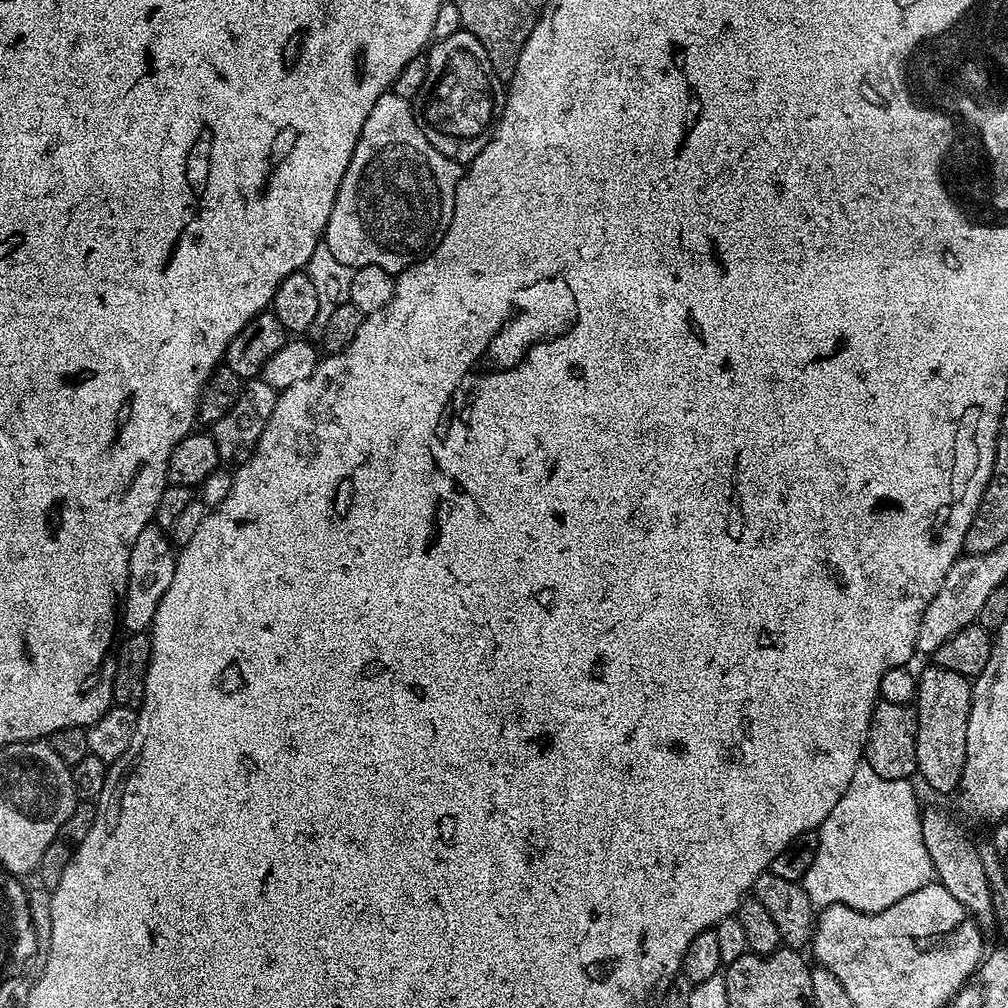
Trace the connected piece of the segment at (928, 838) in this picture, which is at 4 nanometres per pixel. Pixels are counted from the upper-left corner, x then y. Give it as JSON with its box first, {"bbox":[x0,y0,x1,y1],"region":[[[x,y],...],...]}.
{"bbox":[920,808,993,925],"region":[[[940,808],[923,809],[920,821],[922,822],[922,842],[926,842],[926,854],[932,859],[932,870],[935,879],[958,902],[965,912],[971,914],[981,925],[993,923],[990,886],[987,885],[985,871],[982,870],[982,861],[978,856],[976,844],[964,837],[964,832],[956,824],[948,821],[948,816]]]}

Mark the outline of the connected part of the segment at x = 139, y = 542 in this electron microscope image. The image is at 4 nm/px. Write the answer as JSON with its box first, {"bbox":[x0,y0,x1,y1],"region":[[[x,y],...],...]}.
{"bbox":[122,522,176,632],"region":[[[155,522],[146,525],[142,534],[134,538],[128,563],[128,585],[122,597],[122,624],[128,632],[148,632],[151,629],[158,602],[162,602],[162,594],[166,594],[170,582],[174,582],[176,558],[169,533]]]}

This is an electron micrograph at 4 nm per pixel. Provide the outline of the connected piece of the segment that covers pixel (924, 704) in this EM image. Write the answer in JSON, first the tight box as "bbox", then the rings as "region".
{"bbox":[916,662,973,793],"region":[[[935,662],[929,668],[919,669],[916,682],[916,770],[919,779],[924,779],[936,792],[955,793],[960,787],[962,770],[966,762],[966,726],[970,722],[970,706],[972,705],[973,681],[962,674],[954,674],[954,670],[946,670]]]}

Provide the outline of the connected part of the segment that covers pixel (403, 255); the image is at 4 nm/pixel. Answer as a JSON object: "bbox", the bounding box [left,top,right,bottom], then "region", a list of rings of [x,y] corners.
{"bbox":[323,90,462,274],"region":[[[389,90],[378,98],[378,102],[374,102],[374,110],[370,110],[370,118],[366,118],[366,126],[362,126],[358,146],[354,146],[350,166],[346,166],[346,174],[342,178],[342,182],[338,186],[338,194],[334,198],[334,210],[330,210],[330,218],[324,231],[323,243],[327,244],[330,254],[334,254],[334,258],[338,258],[338,262],[342,262],[348,268],[355,270],[362,266],[382,266],[382,270],[399,274],[415,264],[421,256],[427,256],[436,247],[436,243],[446,234],[454,214],[454,198],[461,175],[462,165],[458,161],[446,158],[446,154],[434,150],[434,146],[430,146],[426,134],[422,134],[422,130],[418,126],[413,105],[409,101],[398,98],[395,92]]]}

